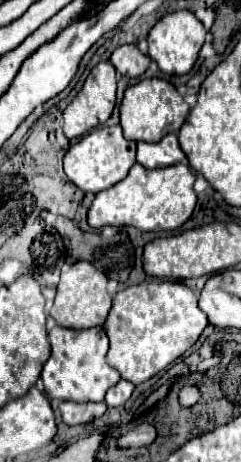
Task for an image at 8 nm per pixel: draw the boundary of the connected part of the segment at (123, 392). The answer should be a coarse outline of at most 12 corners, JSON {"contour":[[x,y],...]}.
{"contour":[[119,381],[107,395],[107,407],[125,405],[135,385]]}

